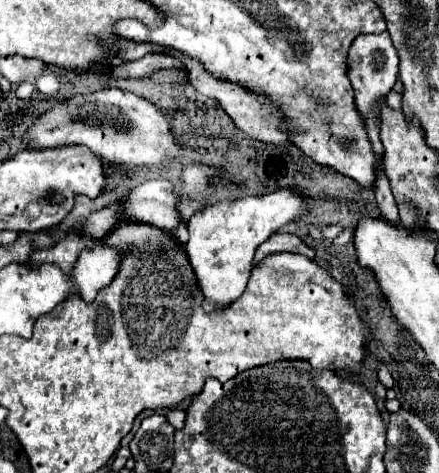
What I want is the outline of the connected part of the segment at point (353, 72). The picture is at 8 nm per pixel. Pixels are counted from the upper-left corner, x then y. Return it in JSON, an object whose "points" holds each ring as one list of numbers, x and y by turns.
{"points":[[388,31,378,33,378,35,362,35,354,39,354,45,348,51,348,79,356,95,358,111,364,115,368,137,372,141,372,149,378,157,382,157,384,149,380,143,380,121,376,117,376,107,378,107,378,101,388,95,388,91,394,87,398,79,398,53,394,51]]}

